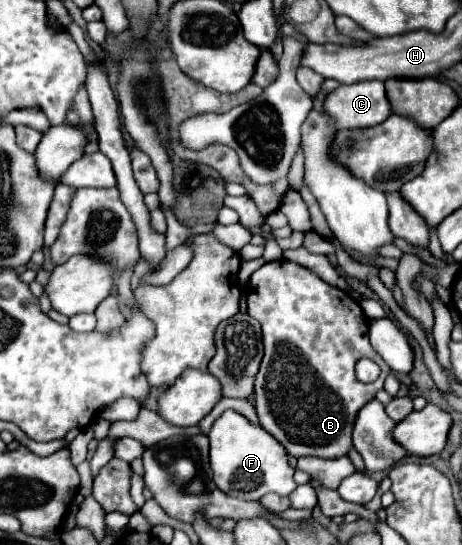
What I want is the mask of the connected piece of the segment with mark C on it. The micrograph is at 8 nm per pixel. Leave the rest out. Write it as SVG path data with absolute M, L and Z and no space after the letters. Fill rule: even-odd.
M356 82L356 84L342 84L332 94L326 96L324 112L328 112L336 128L370 128L382 124L390 114L392 108L386 98L384 82Z

